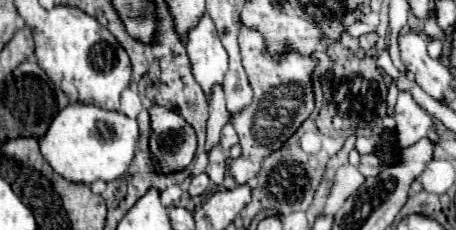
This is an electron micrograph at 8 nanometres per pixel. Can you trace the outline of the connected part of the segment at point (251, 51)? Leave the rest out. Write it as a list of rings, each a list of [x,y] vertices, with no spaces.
[[[244,26],[240,28],[238,42],[242,50],[242,64],[246,68],[250,86],[254,90],[254,100],[238,116],[230,116],[230,122],[240,136],[242,156],[232,160],[228,170],[230,170],[230,176],[236,180],[236,184],[246,184],[250,178],[258,174],[262,160],[274,148],[278,150],[296,132],[296,128],[312,114],[314,94],[312,94],[310,74],[314,68],[314,60],[308,56],[300,56],[296,52],[286,54],[282,60],[274,60],[264,50],[262,36]]]

